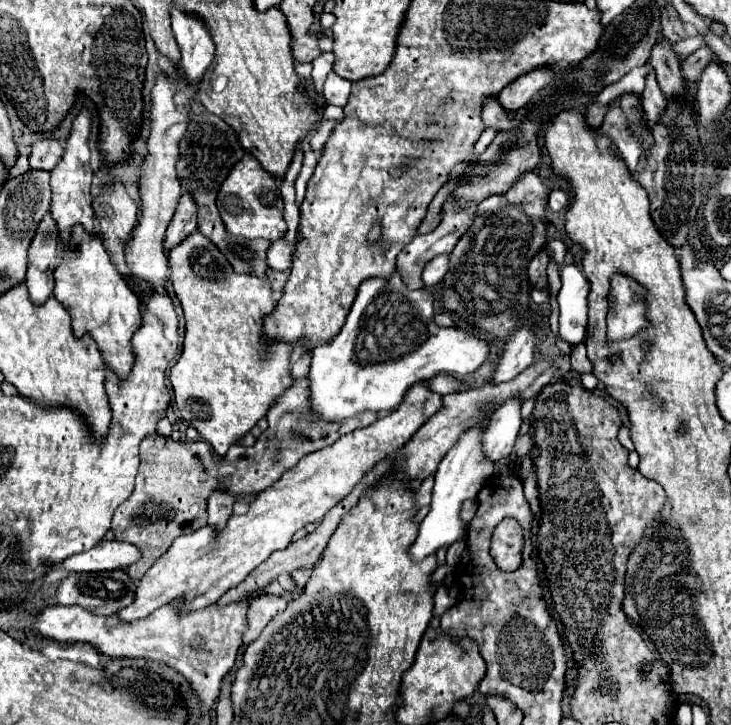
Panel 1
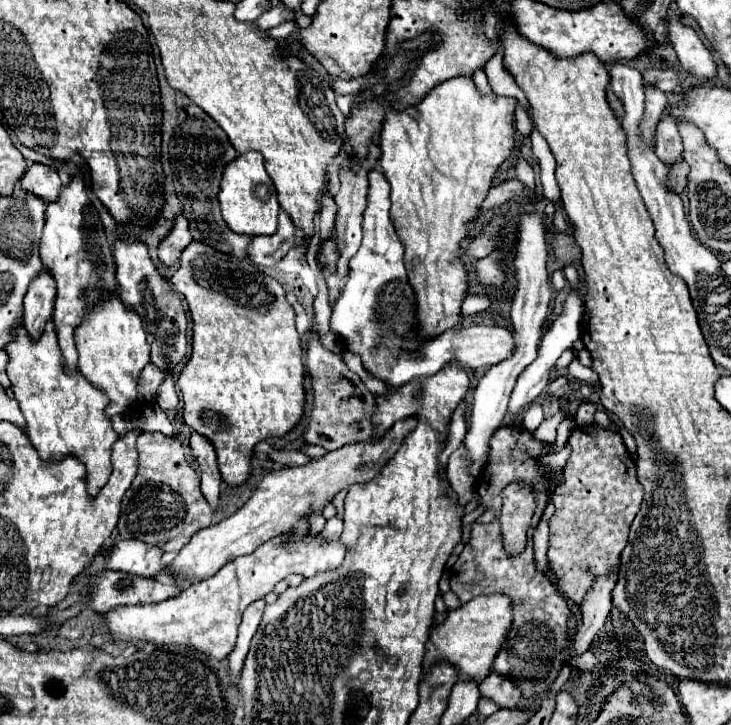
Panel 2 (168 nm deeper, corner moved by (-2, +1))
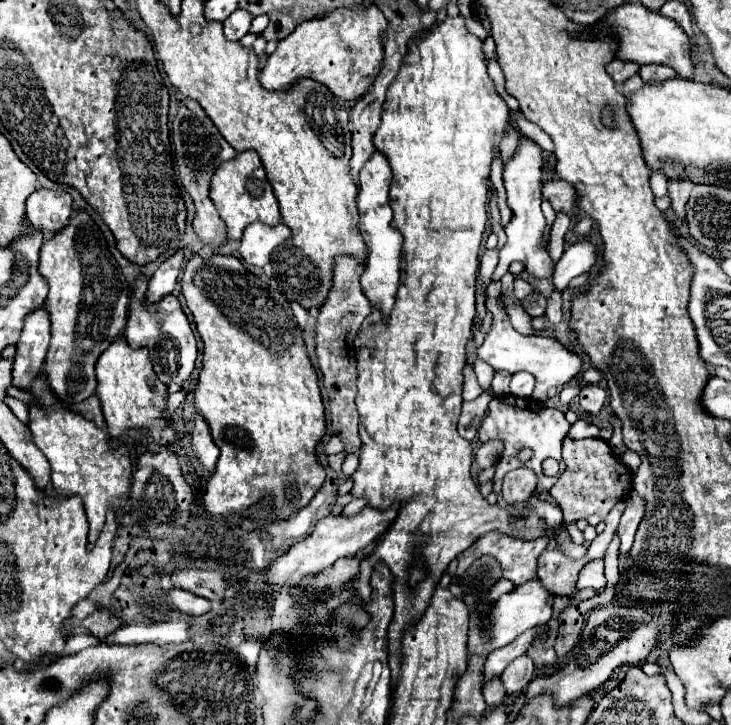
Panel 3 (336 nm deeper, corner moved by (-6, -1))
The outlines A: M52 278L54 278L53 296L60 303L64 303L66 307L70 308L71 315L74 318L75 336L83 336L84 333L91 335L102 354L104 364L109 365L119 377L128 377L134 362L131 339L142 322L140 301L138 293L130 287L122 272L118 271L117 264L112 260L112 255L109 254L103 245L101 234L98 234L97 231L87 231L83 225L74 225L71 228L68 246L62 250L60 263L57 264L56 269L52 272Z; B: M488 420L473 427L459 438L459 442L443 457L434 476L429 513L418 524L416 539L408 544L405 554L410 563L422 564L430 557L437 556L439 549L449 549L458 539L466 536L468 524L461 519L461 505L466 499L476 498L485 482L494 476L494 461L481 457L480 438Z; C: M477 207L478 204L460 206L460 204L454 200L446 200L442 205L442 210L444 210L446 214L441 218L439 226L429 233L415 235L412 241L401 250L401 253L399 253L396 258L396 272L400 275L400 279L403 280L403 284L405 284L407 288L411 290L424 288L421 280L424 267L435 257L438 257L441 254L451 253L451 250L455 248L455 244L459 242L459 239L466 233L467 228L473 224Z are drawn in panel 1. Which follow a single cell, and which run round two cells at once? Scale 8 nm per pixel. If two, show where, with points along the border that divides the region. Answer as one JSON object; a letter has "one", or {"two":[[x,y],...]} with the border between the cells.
{"A":"one","B":"one","C":"one"}

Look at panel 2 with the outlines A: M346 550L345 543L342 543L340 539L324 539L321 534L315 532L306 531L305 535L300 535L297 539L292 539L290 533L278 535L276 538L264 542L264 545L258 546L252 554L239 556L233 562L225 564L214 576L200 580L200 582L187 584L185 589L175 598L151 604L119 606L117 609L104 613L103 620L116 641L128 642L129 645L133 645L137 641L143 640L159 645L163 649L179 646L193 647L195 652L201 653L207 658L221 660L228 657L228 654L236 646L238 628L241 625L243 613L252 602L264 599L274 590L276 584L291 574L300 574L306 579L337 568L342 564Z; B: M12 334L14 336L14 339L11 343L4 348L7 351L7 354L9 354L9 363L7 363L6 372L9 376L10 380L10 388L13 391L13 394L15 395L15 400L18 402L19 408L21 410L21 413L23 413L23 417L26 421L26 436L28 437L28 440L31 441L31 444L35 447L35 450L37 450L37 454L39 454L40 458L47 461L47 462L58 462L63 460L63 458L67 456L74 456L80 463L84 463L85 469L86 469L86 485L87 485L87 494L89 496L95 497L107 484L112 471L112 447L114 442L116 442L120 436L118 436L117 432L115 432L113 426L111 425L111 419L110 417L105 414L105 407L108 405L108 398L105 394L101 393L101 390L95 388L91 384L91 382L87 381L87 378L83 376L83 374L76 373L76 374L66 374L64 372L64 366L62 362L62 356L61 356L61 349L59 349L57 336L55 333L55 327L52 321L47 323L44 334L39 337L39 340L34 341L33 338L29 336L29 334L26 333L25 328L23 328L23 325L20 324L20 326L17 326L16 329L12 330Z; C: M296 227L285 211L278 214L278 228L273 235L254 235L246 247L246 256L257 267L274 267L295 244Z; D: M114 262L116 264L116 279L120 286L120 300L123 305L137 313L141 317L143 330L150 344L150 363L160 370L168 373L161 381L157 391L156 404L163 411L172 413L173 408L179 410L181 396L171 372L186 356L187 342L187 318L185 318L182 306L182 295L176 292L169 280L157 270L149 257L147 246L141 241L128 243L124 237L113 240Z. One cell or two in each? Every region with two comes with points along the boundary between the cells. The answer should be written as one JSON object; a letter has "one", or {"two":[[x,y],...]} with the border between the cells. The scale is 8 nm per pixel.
{"A":"one","B":"one","C":"one","D":"one"}

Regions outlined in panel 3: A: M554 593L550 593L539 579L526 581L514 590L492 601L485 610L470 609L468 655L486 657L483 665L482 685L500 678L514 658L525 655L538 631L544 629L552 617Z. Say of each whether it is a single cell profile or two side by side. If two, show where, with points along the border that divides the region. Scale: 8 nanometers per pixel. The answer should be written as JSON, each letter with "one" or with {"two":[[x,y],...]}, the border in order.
{"A":{"two":[[543,626],[523,631],[504,646],[491,651],[485,656]]}}

